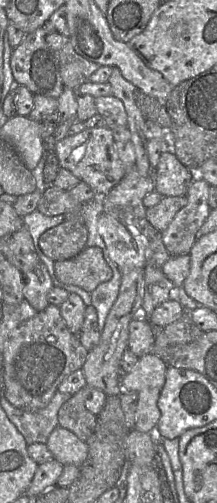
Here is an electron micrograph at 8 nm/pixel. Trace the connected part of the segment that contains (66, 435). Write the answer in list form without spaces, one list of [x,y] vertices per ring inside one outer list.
[[[57,426],[49,435],[46,446],[52,453],[53,459],[64,465],[81,467],[88,456],[88,445],[80,440],[73,432]]]

